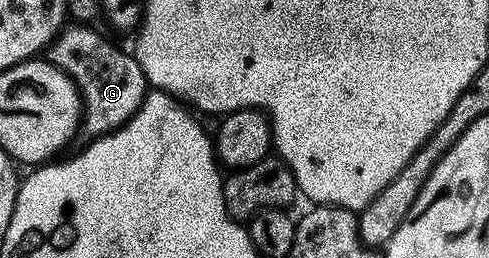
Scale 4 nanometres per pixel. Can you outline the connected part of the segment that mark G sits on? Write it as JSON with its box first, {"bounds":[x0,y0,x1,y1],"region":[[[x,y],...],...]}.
{"bounds":[47,25,147,137],"region":[[[89,25],[66,26],[47,49],[47,58],[73,79],[81,95],[80,130],[96,137],[118,131],[137,112],[145,100],[147,84],[136,54],[120,51],[111,40],[91,28]]]}

